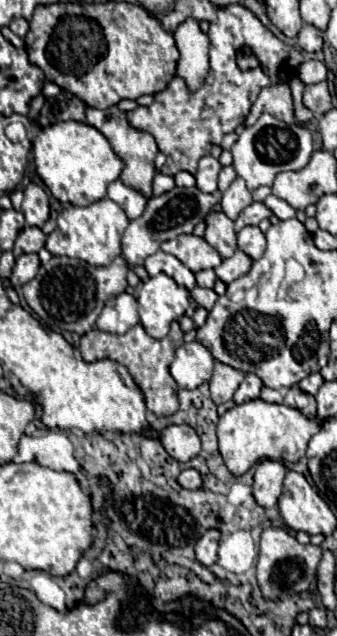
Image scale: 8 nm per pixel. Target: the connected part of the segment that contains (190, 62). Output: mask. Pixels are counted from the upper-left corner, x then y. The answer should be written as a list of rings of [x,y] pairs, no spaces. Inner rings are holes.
[[[188,18],[178,26],[174,40],[180,52],[176,76],[186,82],[190,92],[196,92],[210,74],[210,38],[200,30],[194,18]]]

